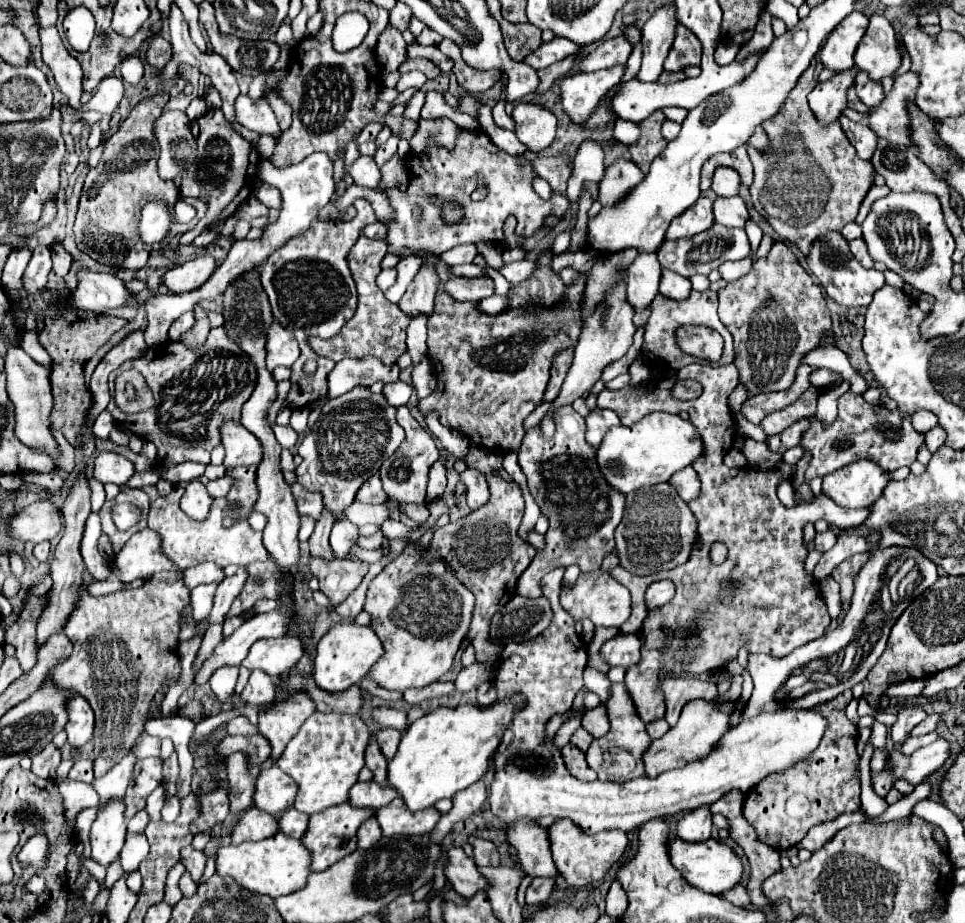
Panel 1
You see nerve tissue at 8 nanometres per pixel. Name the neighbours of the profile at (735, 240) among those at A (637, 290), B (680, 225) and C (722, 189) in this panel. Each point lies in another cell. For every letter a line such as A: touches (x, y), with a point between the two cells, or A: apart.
A: touches (659, 262)
B: touches (690, 236)
C: apart

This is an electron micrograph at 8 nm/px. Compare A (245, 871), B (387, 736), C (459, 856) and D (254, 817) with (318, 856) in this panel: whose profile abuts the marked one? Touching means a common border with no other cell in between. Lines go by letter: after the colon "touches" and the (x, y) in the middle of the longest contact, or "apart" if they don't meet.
A: touches (309, 852)
B: apart
C: apart
D: apart

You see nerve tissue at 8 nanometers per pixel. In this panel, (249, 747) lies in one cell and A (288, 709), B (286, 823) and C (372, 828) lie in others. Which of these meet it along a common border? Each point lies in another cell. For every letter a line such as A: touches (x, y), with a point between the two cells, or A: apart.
A: touches (267, 742)
B: apart
C: apart

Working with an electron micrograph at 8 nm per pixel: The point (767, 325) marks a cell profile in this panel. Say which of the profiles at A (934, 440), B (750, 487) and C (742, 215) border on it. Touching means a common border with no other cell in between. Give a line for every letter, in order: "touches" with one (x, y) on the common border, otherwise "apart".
A: apart
B: touches (731, 336)
C: apart

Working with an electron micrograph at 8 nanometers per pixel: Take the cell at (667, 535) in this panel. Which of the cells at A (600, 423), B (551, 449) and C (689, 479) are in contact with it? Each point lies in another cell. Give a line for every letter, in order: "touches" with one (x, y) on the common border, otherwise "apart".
A: apart
B: touches (620, 522)
C: touches (677, 491)

